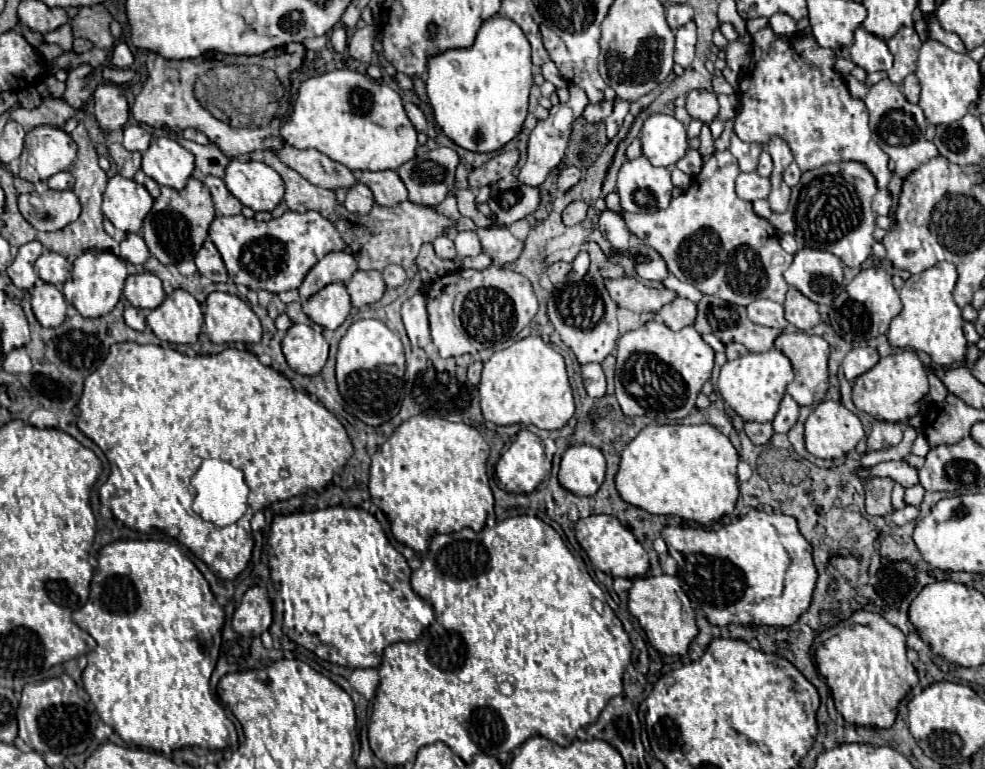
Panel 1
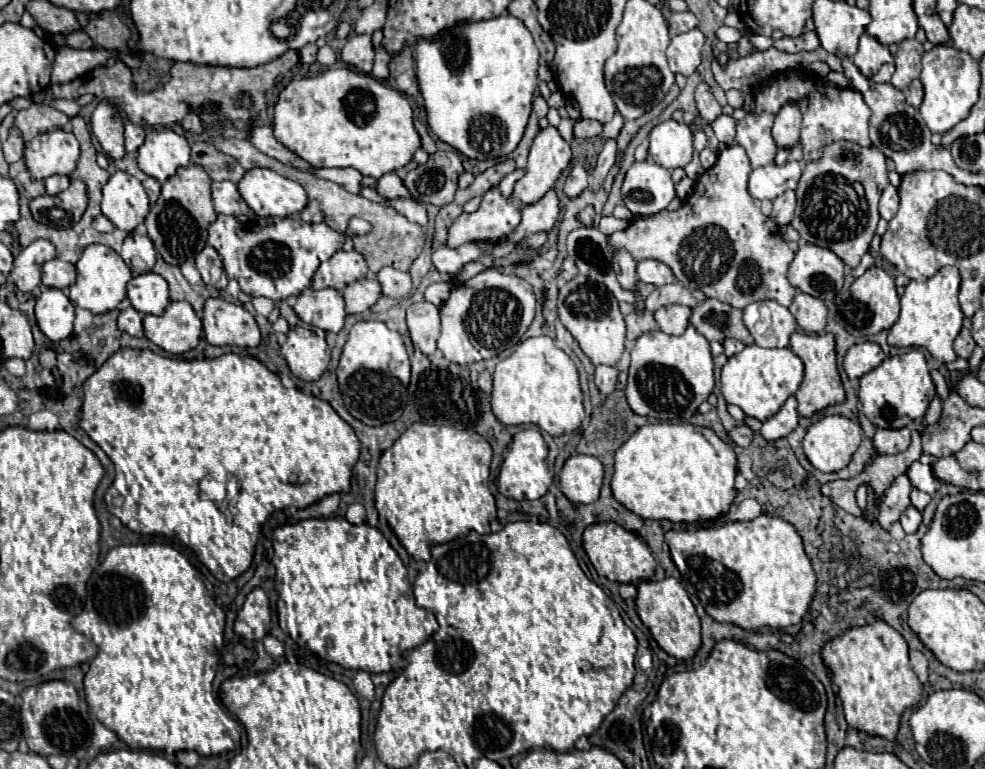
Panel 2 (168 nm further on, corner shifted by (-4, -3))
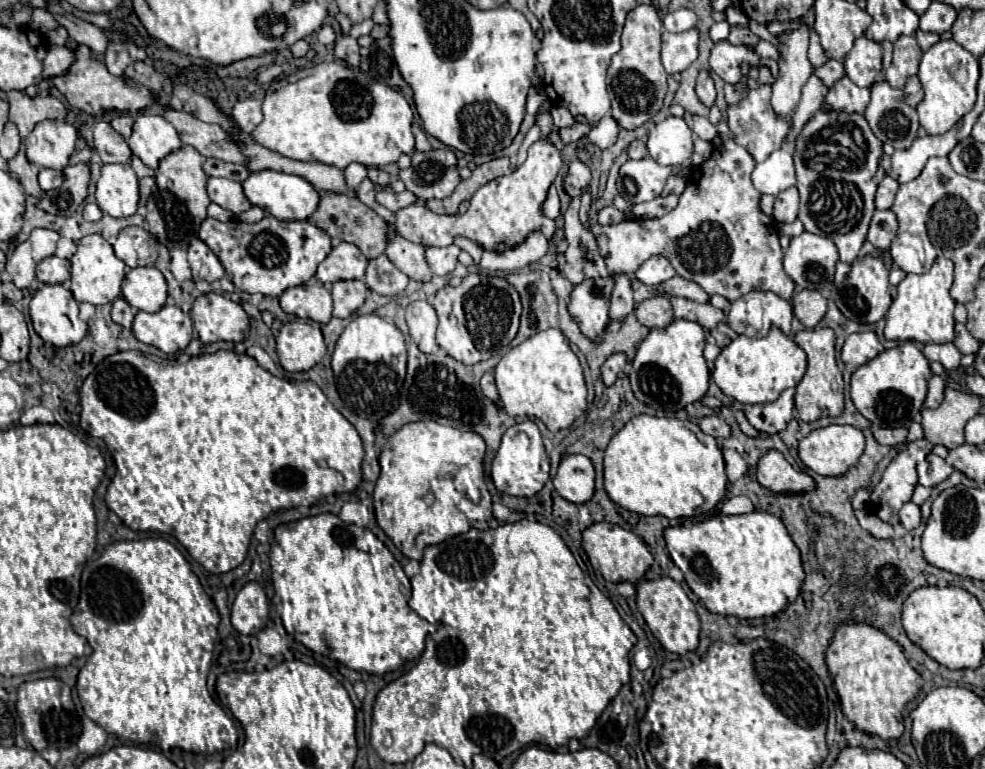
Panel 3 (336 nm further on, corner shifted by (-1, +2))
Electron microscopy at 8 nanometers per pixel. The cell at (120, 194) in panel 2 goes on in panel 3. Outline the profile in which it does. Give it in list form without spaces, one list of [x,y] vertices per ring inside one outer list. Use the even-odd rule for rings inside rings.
[[[104,164],[102,176],[96,182],[96,204],[102,212],[114,218],[136,214],[138,208],[138,178],[128,164]]]

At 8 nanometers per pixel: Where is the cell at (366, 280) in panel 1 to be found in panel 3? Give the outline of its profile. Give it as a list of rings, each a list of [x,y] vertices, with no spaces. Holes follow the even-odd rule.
[[[342,280],[342,282],[334,282],[330,292],[334,300],[332,316],[350,318],[364,304],[370,290],[362,280]]]

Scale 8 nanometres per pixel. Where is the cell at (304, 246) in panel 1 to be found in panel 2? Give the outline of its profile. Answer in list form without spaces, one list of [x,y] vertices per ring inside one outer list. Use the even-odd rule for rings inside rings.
[[[217,215],[209,225],[207,241],[221,255],[227,277],[237,279],[243,293],[283,301],[291,295],[299,295],[311,285],[313,273],[321,261],[327,261],[343,247],[345,235],[333,231],[329,225],[305,223],[293,217],[275,219],[271,225],[261,227],[257,223],[241,225],[231,215]]]

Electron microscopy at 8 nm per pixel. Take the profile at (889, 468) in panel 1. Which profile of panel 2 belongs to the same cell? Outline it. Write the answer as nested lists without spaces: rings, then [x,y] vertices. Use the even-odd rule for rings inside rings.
[[[915,461],[911,469],[907,469],[907,477],[915,489],[925,491],[929,495],[933,495],[939,489],[939,479],[931,473],[931,465],[923,465]]]

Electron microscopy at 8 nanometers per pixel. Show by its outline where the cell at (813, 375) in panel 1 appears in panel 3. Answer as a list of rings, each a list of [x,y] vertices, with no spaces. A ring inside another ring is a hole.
[[[818,326],[812,330],[802,330],[796,334],[796,344],[808,354],[808,370],[804,374],[804,378],[800,380],[800,384],[796,386],[796,394],[794,394],[794,406],[798,410],[798,416],[804,422],[814,422],[822,416],[840,416],[844,410],[844,380],[842,380],[842,372],[836,364],[836,336],[834,330],[828,326]]]

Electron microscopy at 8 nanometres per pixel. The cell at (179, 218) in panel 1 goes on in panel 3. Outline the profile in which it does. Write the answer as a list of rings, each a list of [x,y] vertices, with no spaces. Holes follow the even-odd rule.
[[[182,146],[176,152],[170,152],[164,160],[160,160],[160,166],[156,170],[156,188],[152,190],[152,196],[146,204],[146,222],[148,232],[156,236],[160,244],[164,244],[168,250],[172,248],[188,248],[190,242],[196,238],[198,228],[202,220],[206,218],[206,208],[210,204],[210,198],[206,194],[206,180],[208,176],[202,170],[204,156],[196,152],[196,148]]]

